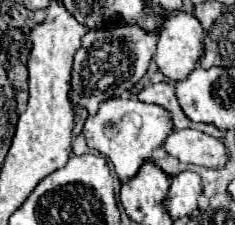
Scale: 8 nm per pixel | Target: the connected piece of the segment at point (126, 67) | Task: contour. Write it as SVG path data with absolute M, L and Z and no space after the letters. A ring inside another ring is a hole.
M109 24L107 28L87 30L81 48L75 54L71 72L71 104L85 108L91 116L103 100L121 98L145 76L149 62L155 56L159 32L143 32L137 24Z

